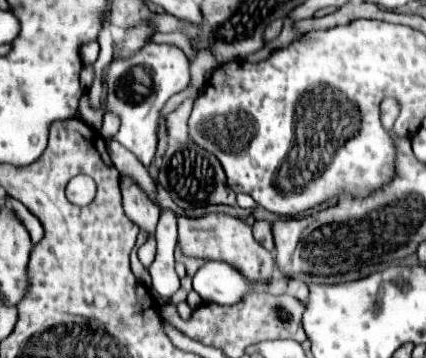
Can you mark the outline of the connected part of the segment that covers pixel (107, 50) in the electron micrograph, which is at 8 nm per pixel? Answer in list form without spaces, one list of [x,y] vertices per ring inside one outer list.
[[[104,23],[104,29],[100,31],[100,39],[98,39],[98,43],[100,43],[100,57],[98,57],[98,61],[94,63],[96,77],[100,77],[102,71],[104,71],[104,67],[108,67],[108,63],[112,61],[114,39],[112,39],[112,35],[108,33],[108,23]]]

